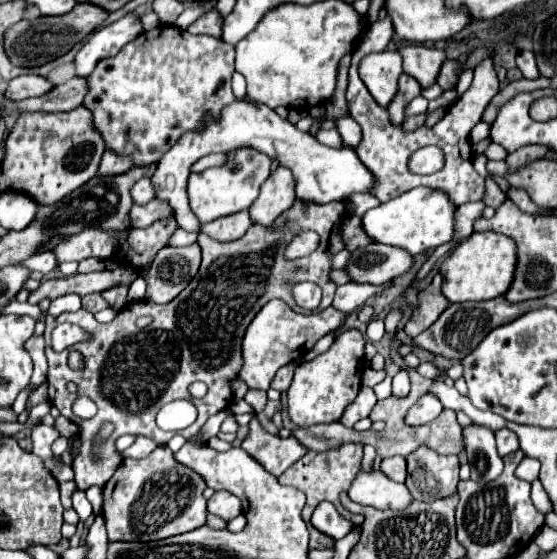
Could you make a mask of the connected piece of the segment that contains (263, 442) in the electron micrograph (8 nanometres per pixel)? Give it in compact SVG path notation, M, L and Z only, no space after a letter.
M234 398L229 409L235 415L239 415L239 407L242 407L243 413L252 414L251 421L249 422L251 432L243 440L241 448L245 452L249 452L257 462L261 462L269 472L273 472L275 476L279 476L293 462L301 460L301 456L305 456L305 450L307 448L299 440L295 440L293 436L289 436L285 440L283 438L277 438L277 436L271 436L269 432L265 432L261 428L254 409L244 399Z

